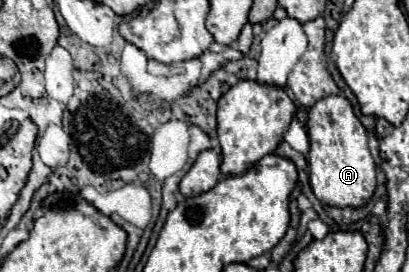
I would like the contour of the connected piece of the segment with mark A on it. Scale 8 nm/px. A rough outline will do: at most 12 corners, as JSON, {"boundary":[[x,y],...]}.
{"boundary":[[341,95],[307,115],[309,185],[335,207],[375,191],[367,129]]}

